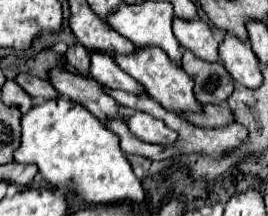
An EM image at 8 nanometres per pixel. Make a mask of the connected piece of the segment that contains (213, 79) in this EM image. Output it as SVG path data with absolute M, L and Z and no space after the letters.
M184 51L180 67L192 77L194 81L194 97L202 105L220 105L224 103L234 91L234 79L224 69L220 61L206 63L194 57L192 53Z

